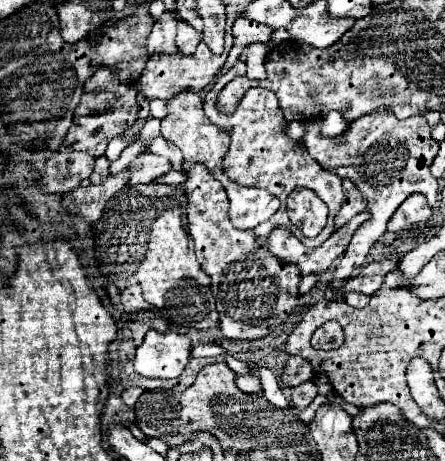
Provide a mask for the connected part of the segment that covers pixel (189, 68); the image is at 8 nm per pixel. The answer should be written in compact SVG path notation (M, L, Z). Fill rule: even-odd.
M200 42L195 53L190 56L154 56L148 59L137 86L147 98L161 98L161 100L171 98L171 94L179 90L203 90L207 84L215 80L215 74L225 64L227 54L229 54L227 46L225 52L217 56L211 52L205 42Z

